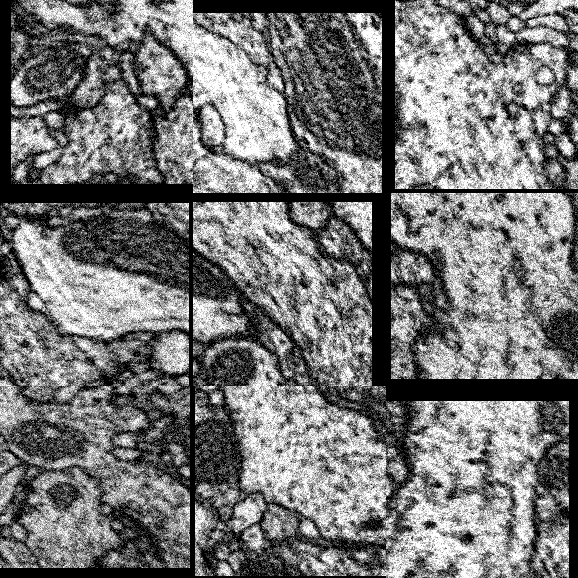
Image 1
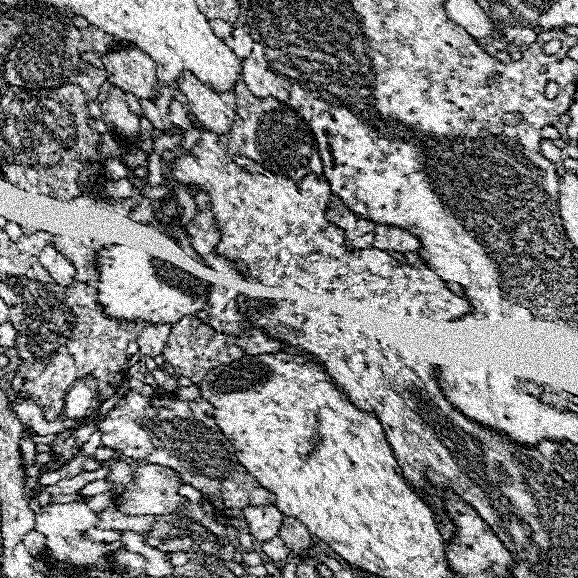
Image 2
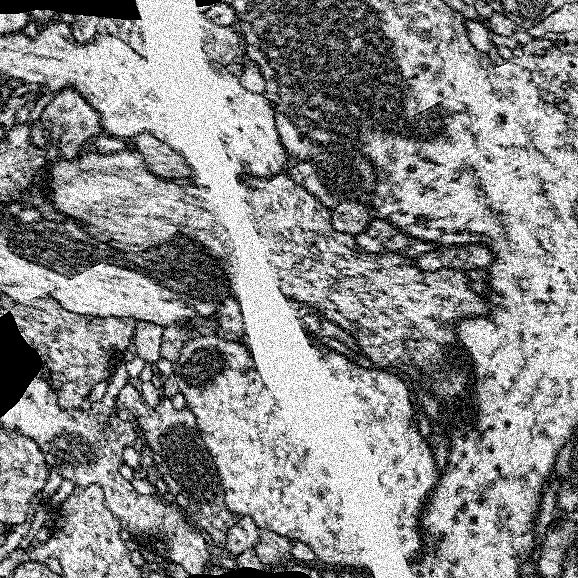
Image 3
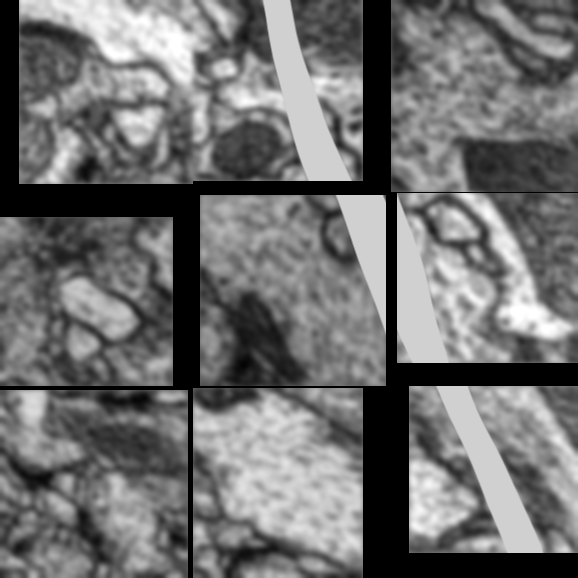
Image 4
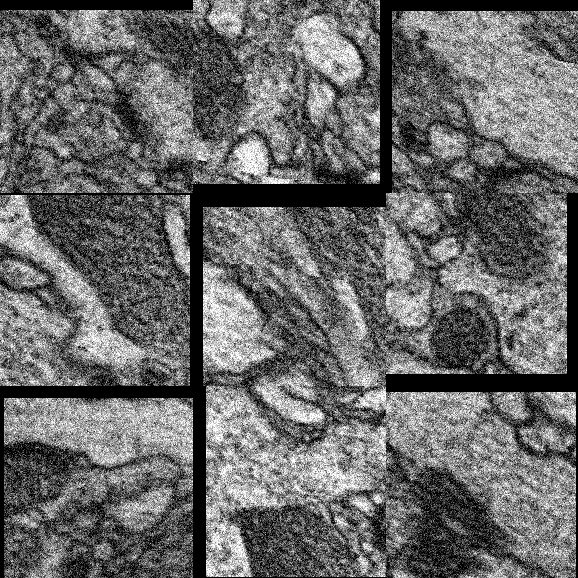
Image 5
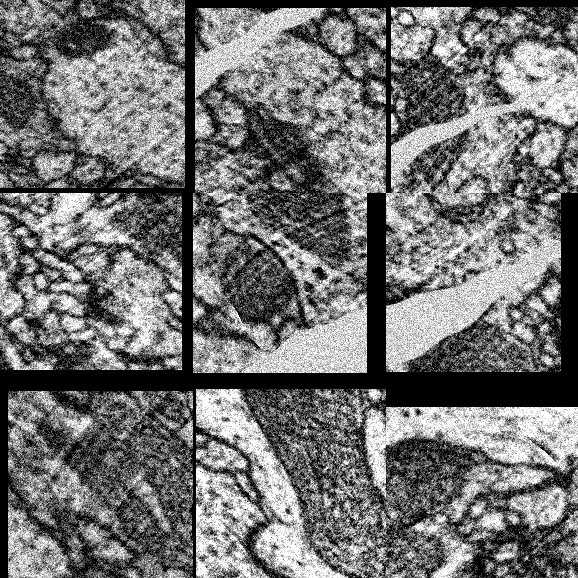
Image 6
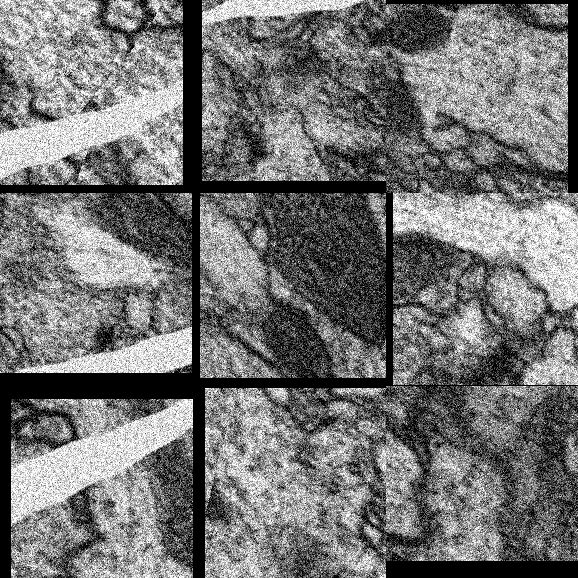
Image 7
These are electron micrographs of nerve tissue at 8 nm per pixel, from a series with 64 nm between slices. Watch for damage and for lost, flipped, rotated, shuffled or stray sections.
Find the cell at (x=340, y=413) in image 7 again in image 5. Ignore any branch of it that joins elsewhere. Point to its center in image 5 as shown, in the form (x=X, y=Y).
(x=296, y=411)

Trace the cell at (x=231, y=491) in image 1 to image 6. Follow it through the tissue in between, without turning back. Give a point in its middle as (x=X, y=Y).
(x=4, y=90)

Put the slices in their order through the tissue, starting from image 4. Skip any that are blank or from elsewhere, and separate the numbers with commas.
4, 5, 6, 2, 7, 3, 1

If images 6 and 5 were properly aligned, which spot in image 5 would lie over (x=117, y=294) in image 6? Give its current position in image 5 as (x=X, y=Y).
(x=149, y=106)

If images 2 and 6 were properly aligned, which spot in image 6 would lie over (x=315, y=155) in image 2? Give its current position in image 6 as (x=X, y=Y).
(x=294, y=303)

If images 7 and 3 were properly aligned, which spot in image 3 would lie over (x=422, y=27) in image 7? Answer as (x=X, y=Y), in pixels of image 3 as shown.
(x=212, y=365)

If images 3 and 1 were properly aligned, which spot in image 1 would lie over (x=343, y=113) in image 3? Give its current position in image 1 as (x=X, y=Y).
(x=342, y=122)

